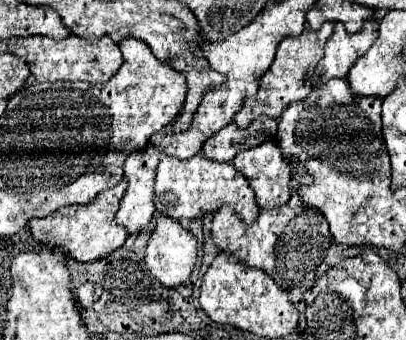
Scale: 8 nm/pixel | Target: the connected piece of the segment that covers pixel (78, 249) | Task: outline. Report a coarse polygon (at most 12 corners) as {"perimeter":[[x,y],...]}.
{"perimeter":[[127,182],[89,204],[31,218],[35,240],[61,246],[77,262],[121,248],[115,224]]}

